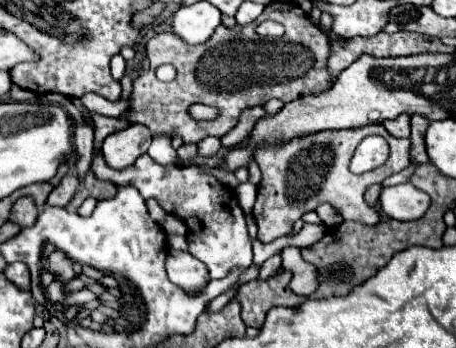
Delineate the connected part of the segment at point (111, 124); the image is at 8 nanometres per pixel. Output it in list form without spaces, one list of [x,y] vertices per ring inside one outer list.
[[[91,113],[91,121],[93,121],[93,127],[95,127],[95,145],[101,145],[101,141],[115,133],[115,129],[121,129],[121,127],[129,127],[123,119],[111,119],[111,117],[105,117],[105,115],[99,115],[99,113]]]

